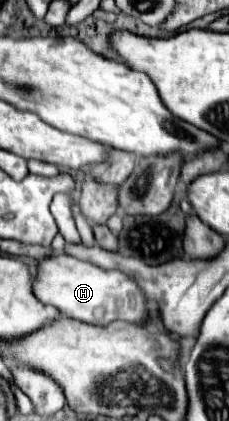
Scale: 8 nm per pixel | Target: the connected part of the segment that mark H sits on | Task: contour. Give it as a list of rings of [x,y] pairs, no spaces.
[[[51,253],[49,257],[41,259],[31,273],[35,273],[35,297],[57,307],[65,317],[91,325],[109,325],[115,319],[143,325],[147,319],[145,297],[141,289],[121,271],[105,271],[67,253]]]

